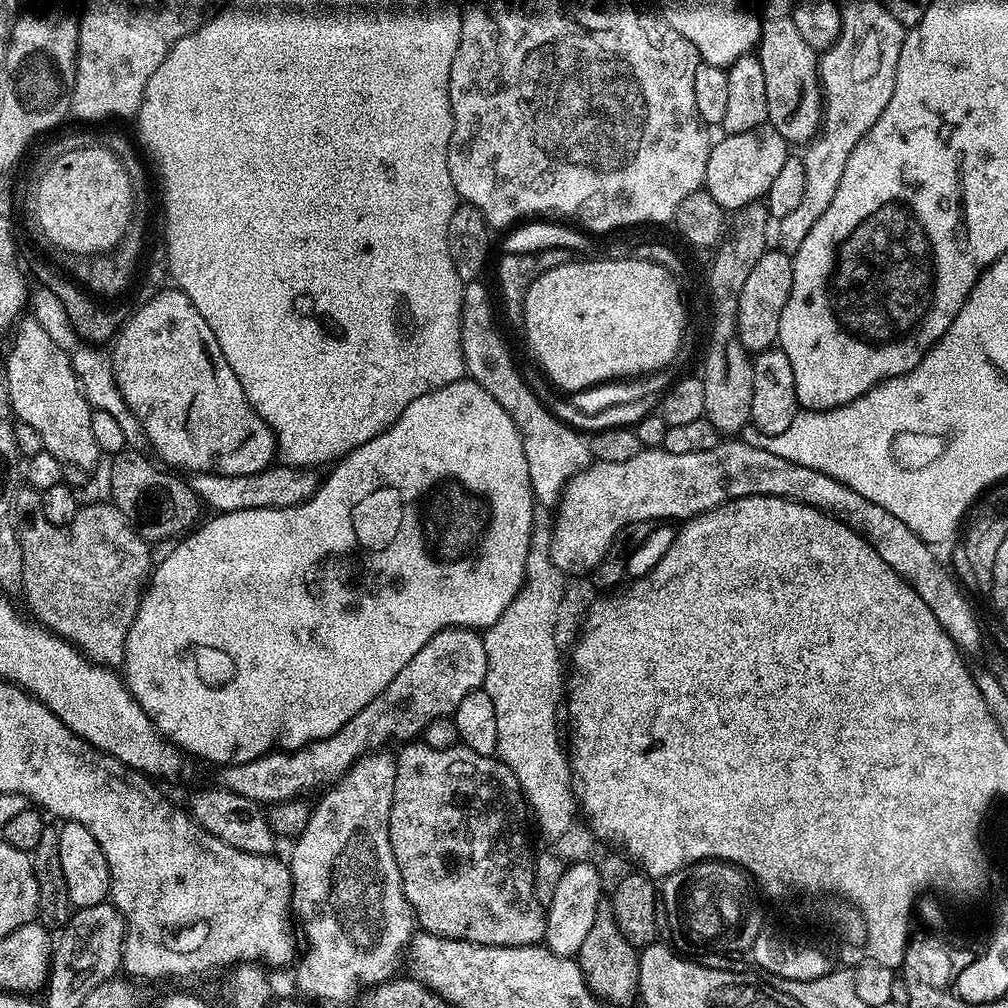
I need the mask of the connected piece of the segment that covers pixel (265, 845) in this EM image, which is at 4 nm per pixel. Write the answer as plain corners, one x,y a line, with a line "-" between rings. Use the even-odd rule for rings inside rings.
219,786
200,788
189,798
186,811
194,823
214,834
214,838
238,850
259,856
271,856
277,851
278,836
272,831
272,823
268,820
265,809
255,800
242,798
242,794
234,794

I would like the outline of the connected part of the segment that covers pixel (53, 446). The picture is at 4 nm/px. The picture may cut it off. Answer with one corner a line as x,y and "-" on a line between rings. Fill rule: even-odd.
21,319
15,325
11,336
12,345
9,346
8,357
4,360
2,380
8,386
8,403
12,405
13,417
20,424
34,426
34,430
40,435
43,451
54,454
54,458
58,458
60,475
69,485
84,485
92,471
102,461
102,453
98,442
94,442
94,433
90,427
90,418
94,408
84,396
79,378
72,369
71,355
67,351
64,353
60,349
59,342
36,320

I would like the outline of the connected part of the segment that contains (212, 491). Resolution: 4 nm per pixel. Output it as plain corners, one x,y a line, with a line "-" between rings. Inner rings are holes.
278,464
254,475
218,475
215,472
191,473
187,479
189,486
201,501
213,511
237,512
238,510
293,508
311,498
318,490
321,477
315,469
300,469

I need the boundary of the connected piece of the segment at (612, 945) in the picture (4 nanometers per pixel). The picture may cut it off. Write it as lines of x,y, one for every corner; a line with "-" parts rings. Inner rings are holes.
601,899
598,914
594,914
594,922
590,925
590,934
586,934
580,947
578,963
588,988
599,999
609,1005
628,1004
632,999
637,999
640,987
640,957
638,950
624,937
622,930
618,930
611,899

